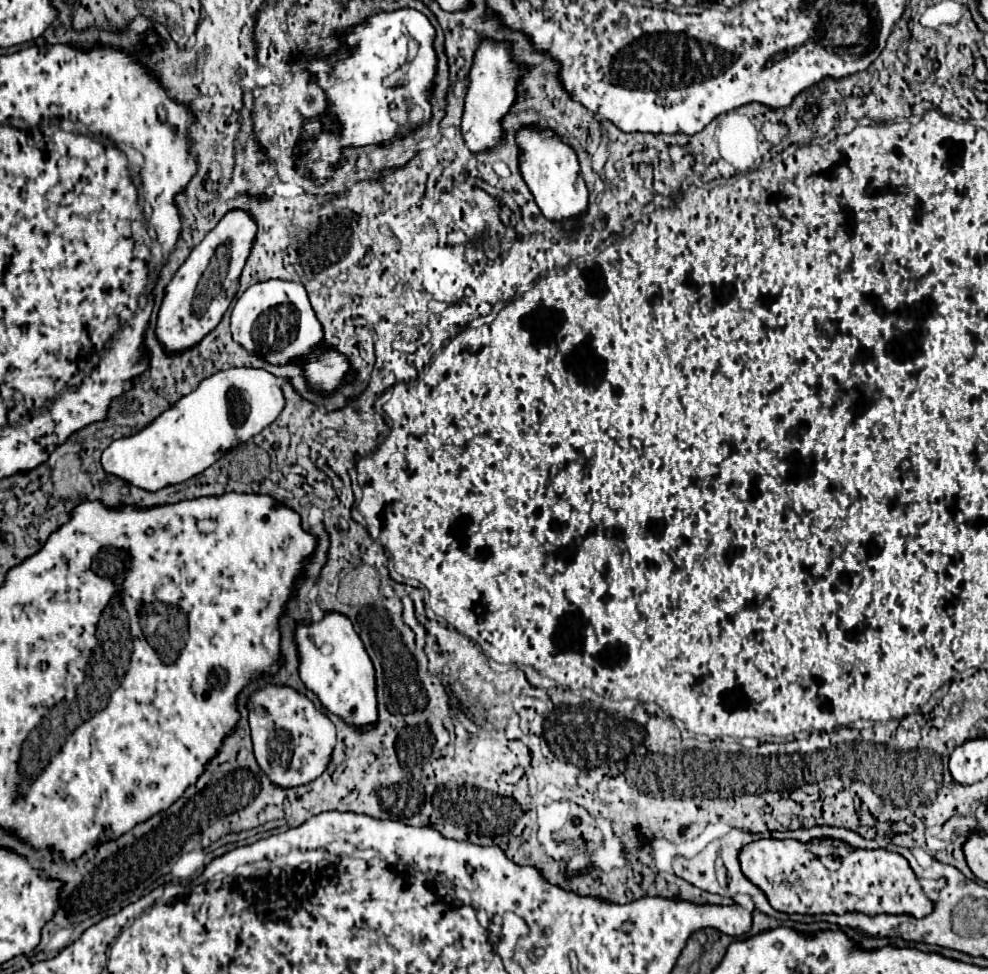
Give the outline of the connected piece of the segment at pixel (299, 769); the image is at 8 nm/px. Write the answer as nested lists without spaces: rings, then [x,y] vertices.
[[[267,683],[249,695],[247,711],[255,759],[273,783],[279,787],[295,787],[317,779],[325,771],[335,747],[335,725],[303,693],[289,685]]]

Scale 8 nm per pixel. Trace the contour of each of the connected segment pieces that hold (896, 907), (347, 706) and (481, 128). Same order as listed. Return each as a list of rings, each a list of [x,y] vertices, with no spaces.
[[[759,839],[739,851],[743,875],[757,885],[771,906],[781,913],[821,915],[821,913],[907,913],[915,919],[927,917],[935,903],[923,891],[909,861],[887,849],[849,849],[837,871],[829,871],[809,851],[786,851],[787,839]]]
[[[323,611],[321,621],[295,625],[295,643],[299,655],[299,675],[325,709],[345,719],[349,725],[365,725],[377,719],[373,663],[355,633],[351,621],[337,611]]]
[[[483,41],[477,55],[475,65],[469,73],[469,91],[465,99],[465,113],[461,123],[461,133],[467,143],[467,147],[473,153],[485,151],[489,147],[495,147],[501,137],[501,119],[507,115],[509,107],[515,101],[515,85],[521,77],[521,71],[509,61],[507,45],[495,45],[491,41]]]

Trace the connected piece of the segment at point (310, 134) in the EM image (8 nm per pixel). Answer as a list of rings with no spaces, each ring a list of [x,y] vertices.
[[[403,9],[395,13],[375,15],[365,27],[345,41],[353,51],[339,55],[335,61],[319,61],[311,65],[321,87],[329,93],[331,109],[343,123],[341,135],[321,133],[319,119],[305,125],[305,137],[299,145],[301,163],[305,163],[317,177],[329,177],[335,163],[341,157],[341,147],[347,145],[375,145],[385,143],[397,135],[397,121],[391,117],[389,109],[409,109],[417,107],[429,119],[431,107],[427,103],[427,91],[435,73],[435,51],[431,47],[435,29],[429,19],[413,9]]]

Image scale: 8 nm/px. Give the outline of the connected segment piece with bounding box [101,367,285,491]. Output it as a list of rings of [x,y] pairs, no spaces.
[[[231,367],[227,371],[217,371],[215,375],[203,379],[193,393],[181,397],[173,407],[169,407],[169,411],[159,415],[149,427],[145,427],[137,435],[113,441],[103,451],[103,471],[145,491],[159,491],[169,485],[185,483],[187,479],[203,473],[207,467],[219,461],[235,445],[261,433],[279,417],[279,413],[285,409],[285,395],[279,383],[279,377],[261,367]]]

